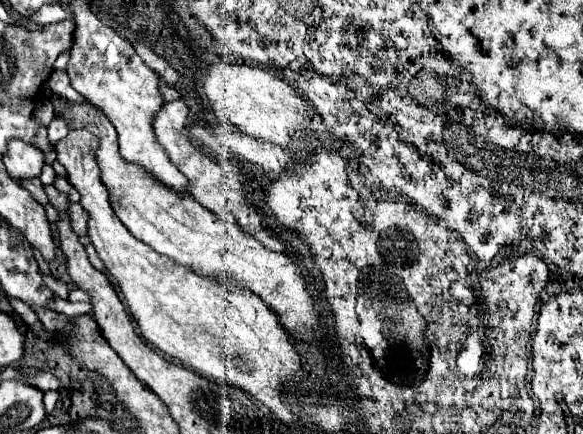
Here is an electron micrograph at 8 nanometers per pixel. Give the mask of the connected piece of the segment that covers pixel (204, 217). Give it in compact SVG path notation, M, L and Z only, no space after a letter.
M68 101L68 107L64 111L56 111L56 115L68 123L70 131L86 129L98 137L100 145L96 149L96 163L100 167L100 179L110 193L110 203L118 219L134 237L150 245L154 251L198 269L202 275L232 277L242 287L258 293L258 297L278 313L280 323L294 339L308 343L314 341L312 327L318 323L318 315L314 313L310 293L306 291L306 281L288 255L274 253L256 239L250 239L232 215L210 215L210 211L206 211L200 203L194 203L190 195L166 187L144 167L124 161L118 153L118 139L112 123L94 105Z

